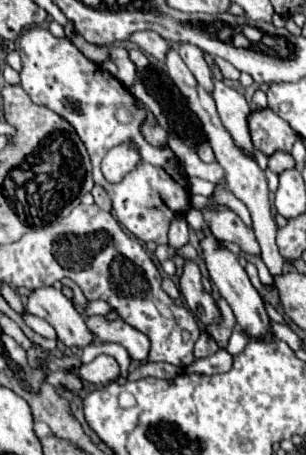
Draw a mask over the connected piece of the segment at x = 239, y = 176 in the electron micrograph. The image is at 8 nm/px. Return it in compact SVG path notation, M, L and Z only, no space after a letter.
M168 49L166 53L166 69L168 69L168 75L170 79L174 81L174 85L180 89L180 93L188 99L188 105L190 109L198 115L198 119L202 121L204 125L204 131L206 131L206 137L212 145L212 151L214 151L214 157L216 161L222 165L222 169L226 171L226 185L228 189L248 207L250 211L250 217L252 217L252 229L254 229L254 235L256 235L256 241L260 243L260 257L264 261L264 265L268 267L270 275L276 277L276 275L282 275L284 271L284 259L282 255L278 253L278 247L276 247L276 223L274 223L274 217L272 217L272 205L270 205L270 191L268 191L268 183L266 183L266 175L264 171L258 167L258 163L254 161L254 157L250 157L248 153L244 153L236 143L234 139L230 137L230 133L226 131L226 127L222 125L218 113L216 113L216 105L214 105L214 99L210 97L210 93L198 85L198 81L194 79L194 75L190 73L190 69L186 67L186 63L182 61L182 57L178 55L176 49Z

